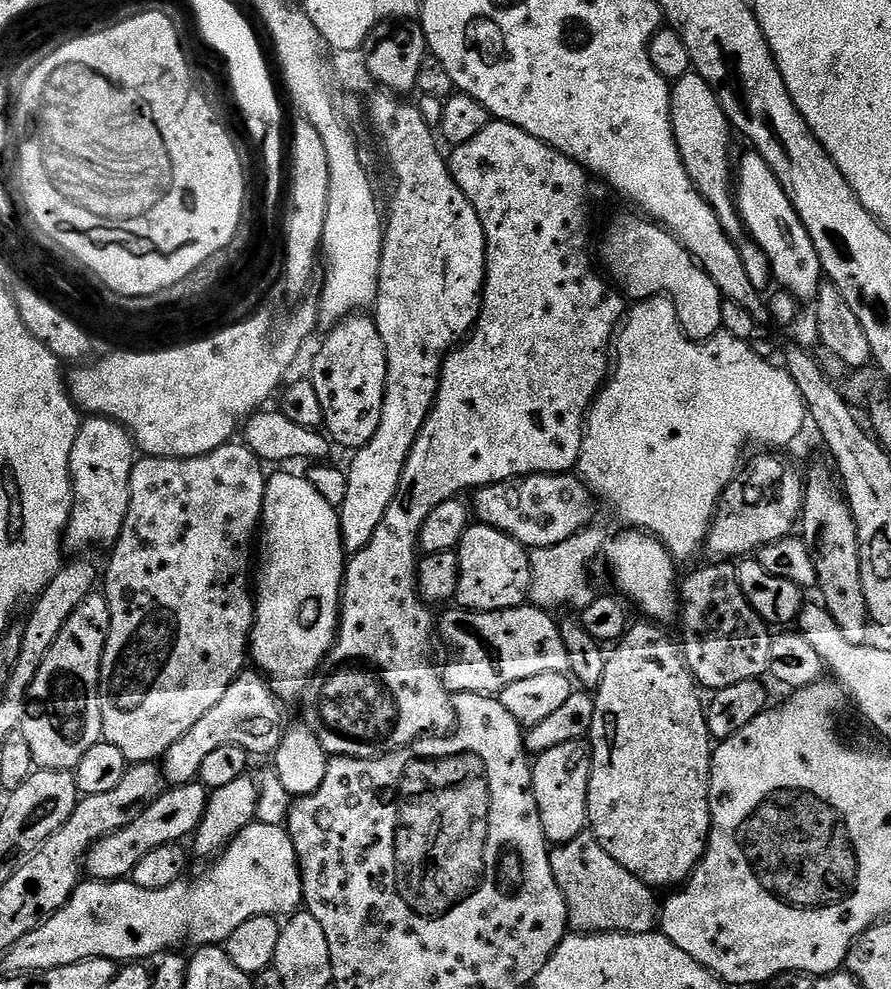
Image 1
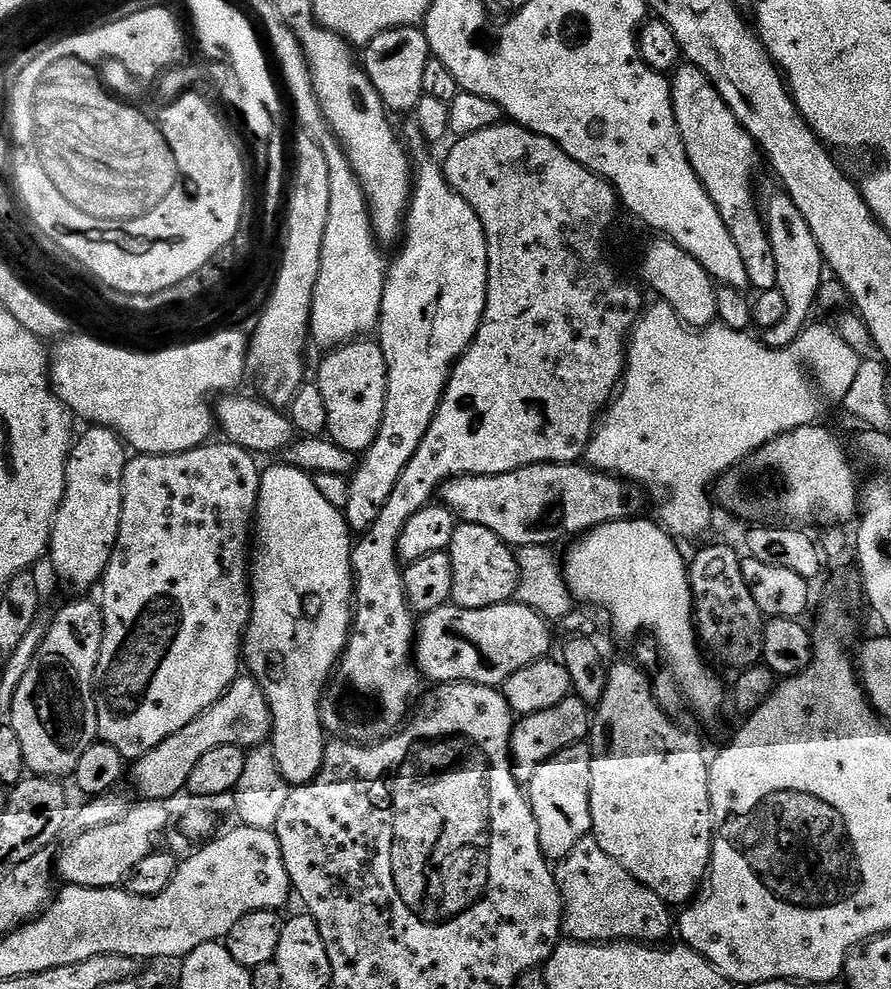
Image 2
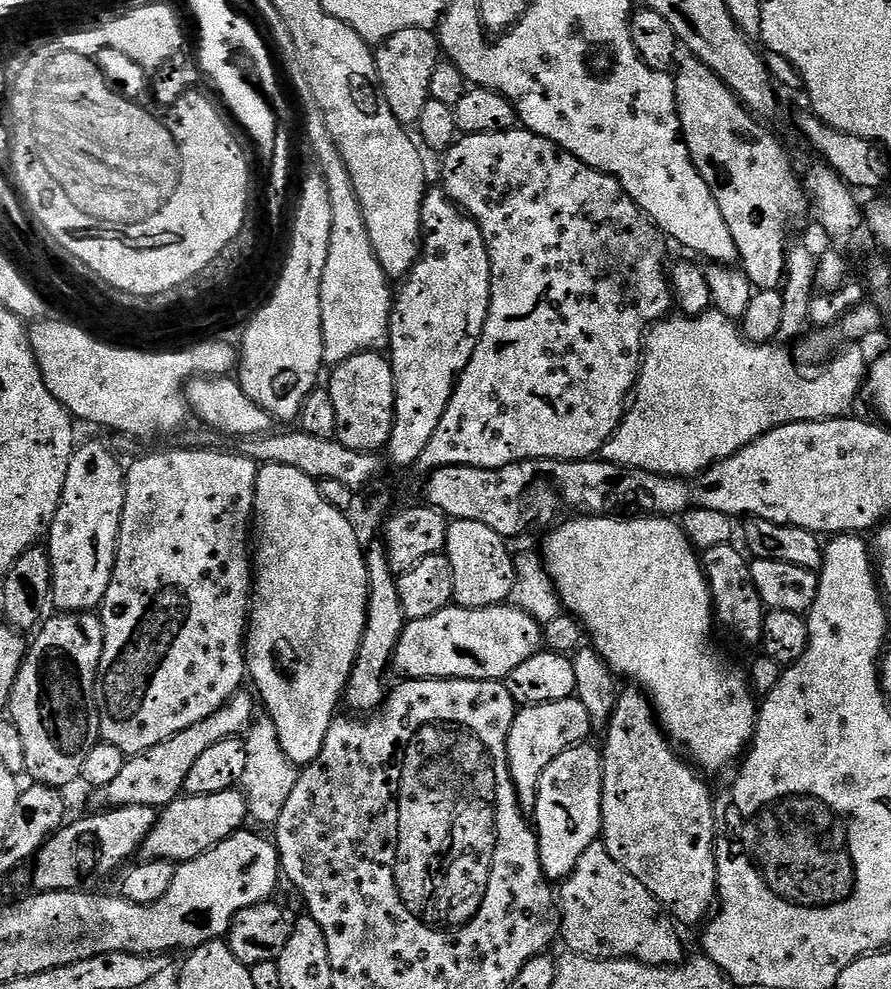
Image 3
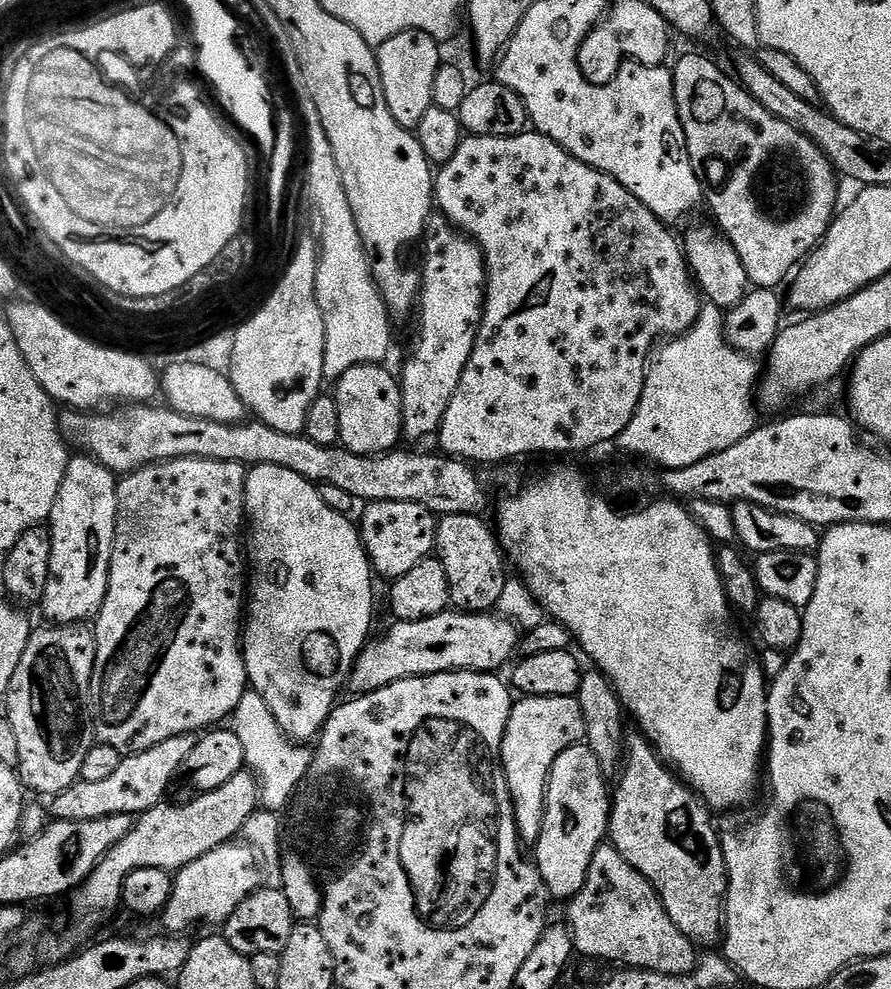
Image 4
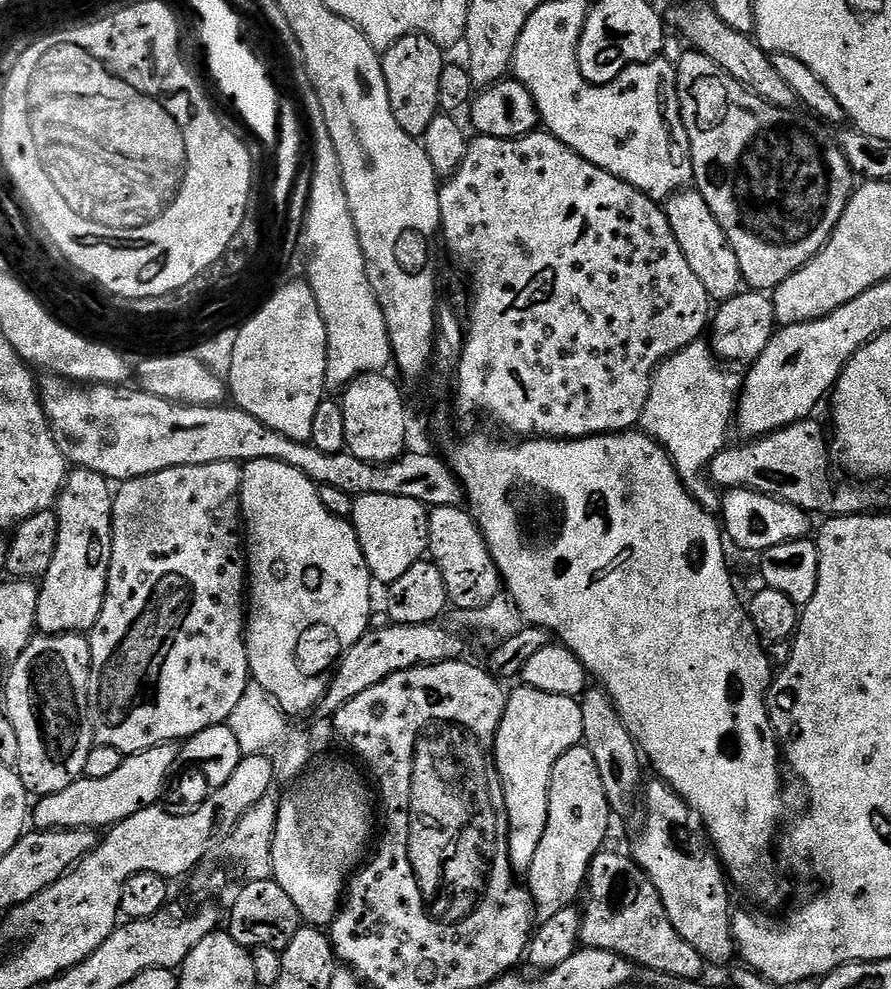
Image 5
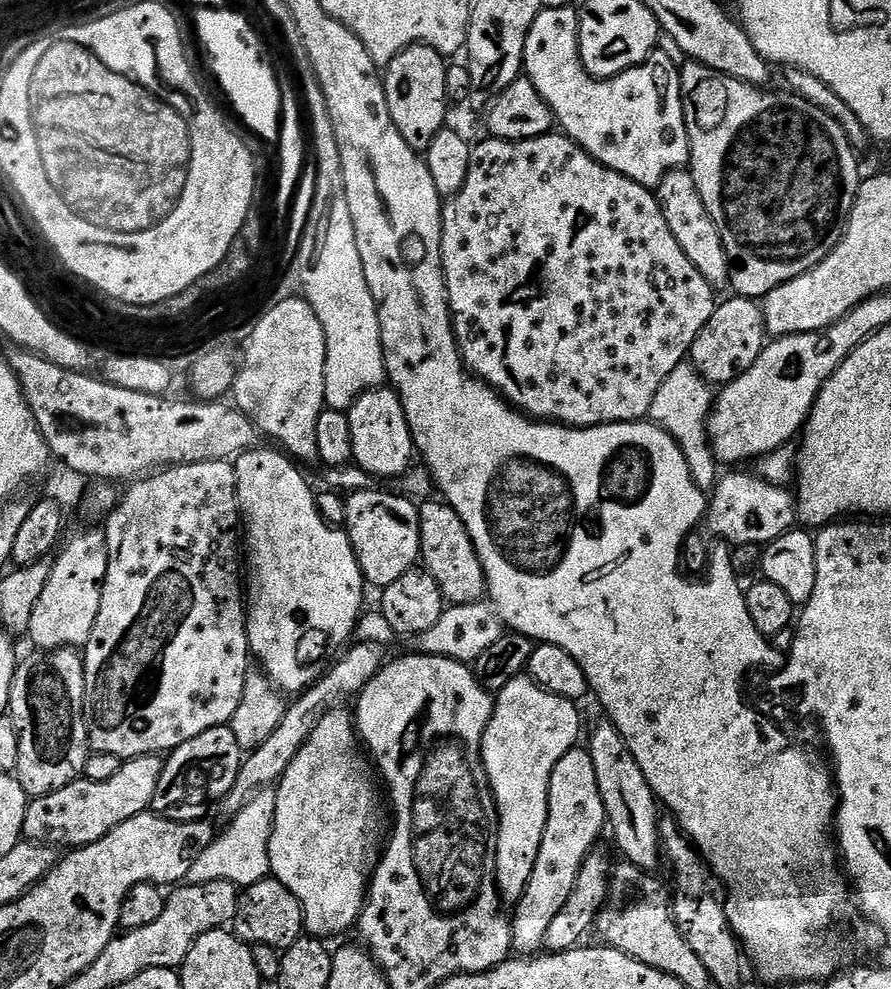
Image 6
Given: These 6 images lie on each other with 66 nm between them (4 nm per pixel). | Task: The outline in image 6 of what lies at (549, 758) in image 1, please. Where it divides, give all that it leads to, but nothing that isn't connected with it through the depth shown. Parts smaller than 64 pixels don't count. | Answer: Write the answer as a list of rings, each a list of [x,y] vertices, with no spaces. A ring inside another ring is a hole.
[[[587,747],[571,748],[554,766],[548,791],[548,817],[542,834],[542,846],[538,846],[538,862],[534,862],[534,874],[526,886],[520,903],[515,905],[512,923],[514,948],[520,954],[536,954],[544,948],[546,930],[552,919],[566,906],[574,882],[578,882],[578,870],[588,853],[597,847],[596,839],[606,832],[606,817],[602,806],[602,794],[598,794],[598,777],[594,774],[594,758]]]

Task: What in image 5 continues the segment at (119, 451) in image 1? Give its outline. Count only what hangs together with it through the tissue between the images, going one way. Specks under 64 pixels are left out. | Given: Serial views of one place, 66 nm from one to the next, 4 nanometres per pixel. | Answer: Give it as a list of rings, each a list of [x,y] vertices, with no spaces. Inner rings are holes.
[[[73,467],[64,481],[54,505],[58,518],[58,546],[54,550],[54,562],[50,562],[50,570],[46,570],[38,588],[40,597],[36,627],[45,636],[61,636],[67,632],[91,633],[92,627],[98,622],[98,614],[102,614],[112,549],[113,495],[114,488],[110,481],[102,474],[94,474],[94,470]]]

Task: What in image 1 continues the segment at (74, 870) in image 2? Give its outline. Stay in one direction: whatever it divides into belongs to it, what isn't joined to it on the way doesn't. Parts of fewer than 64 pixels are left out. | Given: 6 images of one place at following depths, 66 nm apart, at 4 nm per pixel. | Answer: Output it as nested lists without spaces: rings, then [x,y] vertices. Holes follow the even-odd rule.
[[[199,782],[169,787],[144,813],[134,818],[130,826],[122,826],[122,830],[98,841],[84,857],[83,871],[91,879],[105,882],[131,877],[134,866],[138,866],[138,862],[142,862],[142,858],[146,858],[150,850],[184,842],[187,836],[189,839],[195,833],[204,817],[209,795],[209,789]]]

